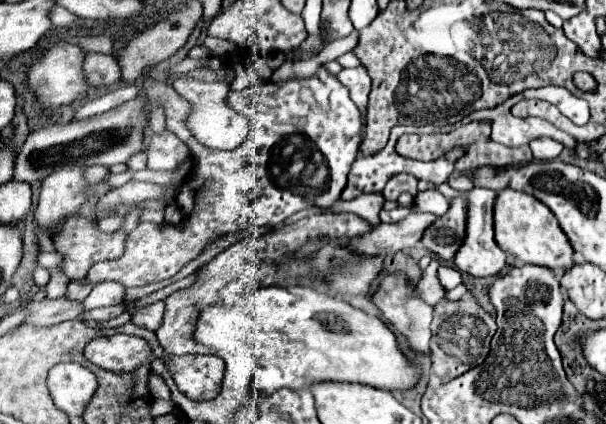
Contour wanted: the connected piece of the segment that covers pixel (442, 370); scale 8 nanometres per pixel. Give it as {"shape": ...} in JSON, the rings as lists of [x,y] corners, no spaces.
{"shape":[[[467,294],[465,298],[451,302],[443,298],[433,306],[433,322],[431,322],[431,368],[433,372],[443,380],[449,382],[461,374],[465,374],[469,368],[481,364],[485,356],[489,354],[489,342],[497,330],[495,320],[483,306],[473,298],[473,294]]]}

